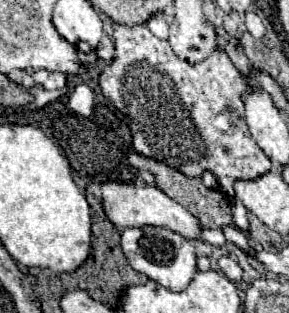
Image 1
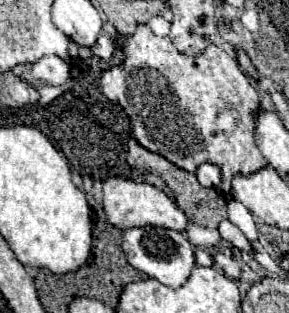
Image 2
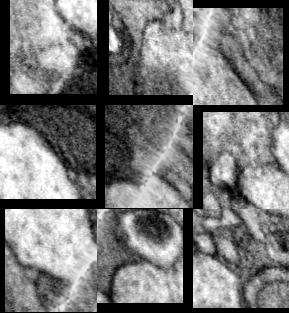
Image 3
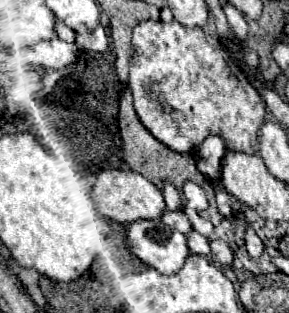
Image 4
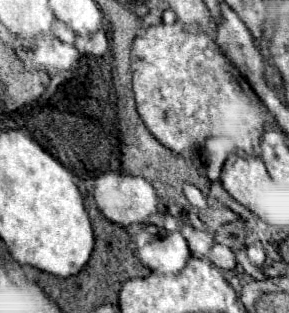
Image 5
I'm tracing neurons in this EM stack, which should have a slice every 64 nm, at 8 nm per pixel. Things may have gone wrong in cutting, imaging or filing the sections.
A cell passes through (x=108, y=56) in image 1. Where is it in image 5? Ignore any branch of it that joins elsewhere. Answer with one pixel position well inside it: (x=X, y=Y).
(x=97, y=45)

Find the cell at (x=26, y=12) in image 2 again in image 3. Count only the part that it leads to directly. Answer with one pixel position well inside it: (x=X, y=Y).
(x=21, y=5)

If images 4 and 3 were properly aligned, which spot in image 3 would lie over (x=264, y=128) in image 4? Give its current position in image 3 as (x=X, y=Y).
(x=279, y=134)

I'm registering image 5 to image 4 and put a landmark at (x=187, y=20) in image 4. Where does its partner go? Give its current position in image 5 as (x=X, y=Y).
(x=189, y=25)

